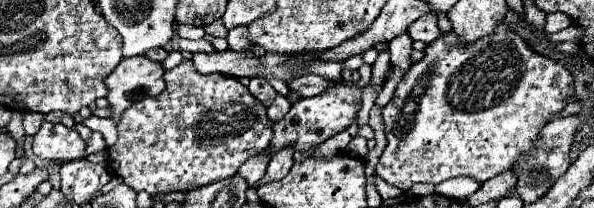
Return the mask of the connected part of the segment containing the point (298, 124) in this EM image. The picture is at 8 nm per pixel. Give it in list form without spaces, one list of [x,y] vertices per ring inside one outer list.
[[[341,82],[331,84],[319,96],[299,98],[295,104],[291,104],[291,110],[281,120],[275,122],[271,148],[279,150],[279,148],[291,144],[291,146],[295,146],[295,150],[309,150],[311,146],[317,146],[317,144],[325,142],[327,138],[343,132],[357,116],[359,104],[361,104],[361,90],[345,86]]]

